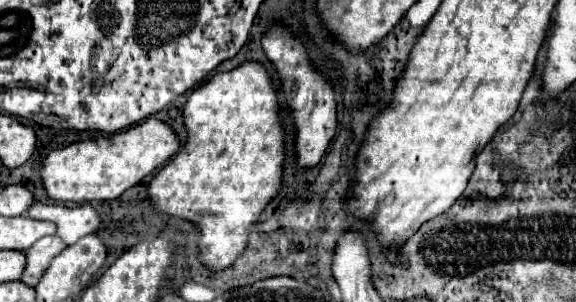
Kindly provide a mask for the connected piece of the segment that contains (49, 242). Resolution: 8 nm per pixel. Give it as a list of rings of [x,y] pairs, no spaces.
[[[47,236],[37,240],[27,252],[27,264],[21,276],[21,282],[27,286],[35,286],[39,282],[39,276],[43,274],[43,268],[65,248],[65,244],[57,236]]]

